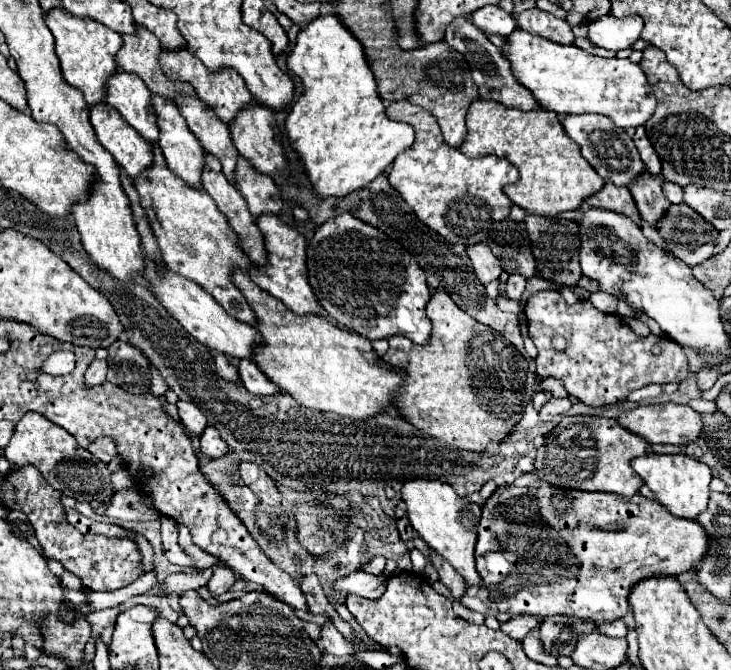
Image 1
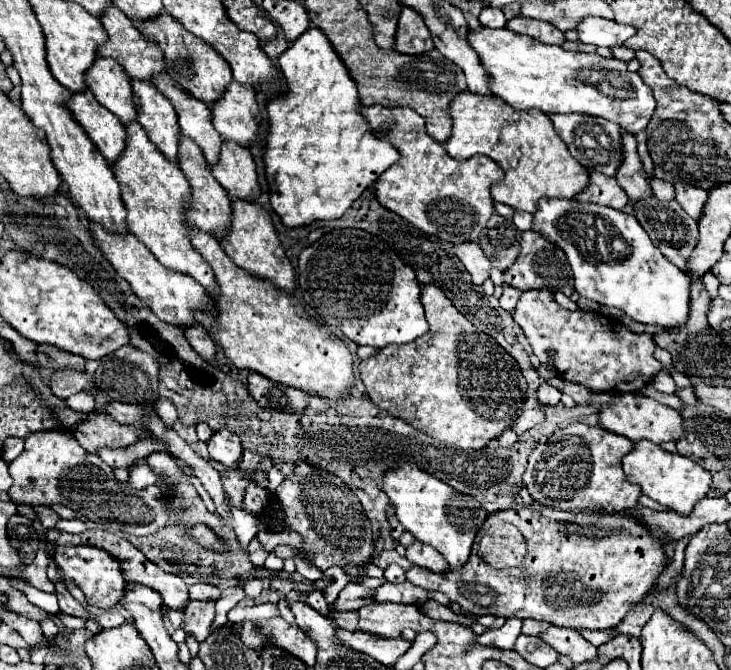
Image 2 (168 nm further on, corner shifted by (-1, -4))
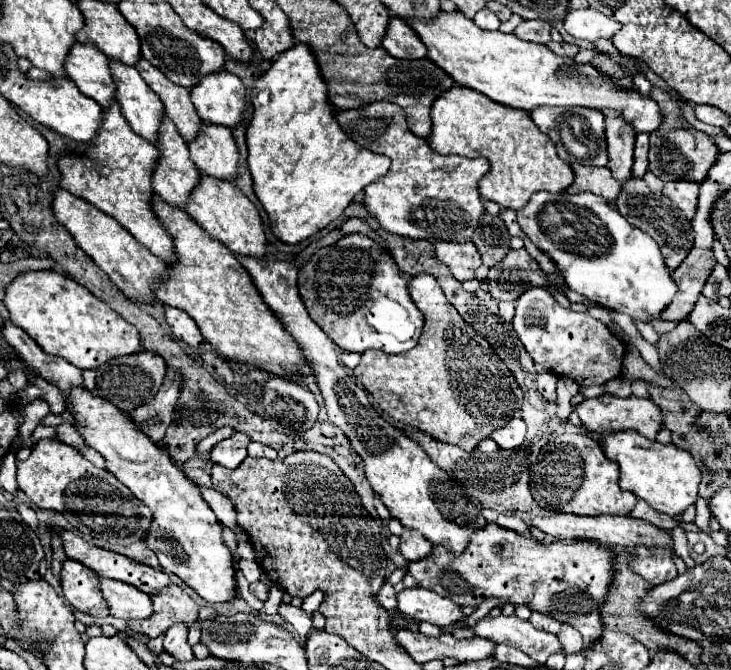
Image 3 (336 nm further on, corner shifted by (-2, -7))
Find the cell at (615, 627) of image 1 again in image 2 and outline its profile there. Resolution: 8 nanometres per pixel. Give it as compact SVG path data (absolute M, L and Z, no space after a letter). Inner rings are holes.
M582 629L580 631L584 639L588 639L592 645L602 645L610 639L614 639L614 631L588 631L588 629Z

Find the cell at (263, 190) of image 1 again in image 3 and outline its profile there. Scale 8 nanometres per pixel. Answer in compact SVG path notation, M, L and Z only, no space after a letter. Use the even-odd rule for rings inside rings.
M209 122L201 124L201 130L195 140L187 142L191 160L201 172L221 180L235 180L239 152L231 130L225 126L211 126Z

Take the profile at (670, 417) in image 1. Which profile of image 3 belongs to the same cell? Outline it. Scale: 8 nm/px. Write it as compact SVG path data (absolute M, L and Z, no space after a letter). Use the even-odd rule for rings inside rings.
M603 394L603 396L597 396L597 398L585 398L581 404L575 406L575 412L591 434L635 430L641 436L655 440L655 434L661 428L661 410L649 398L639 398L639 396L633 396L633 394L627 396L627 398L609 396L609 394Z

